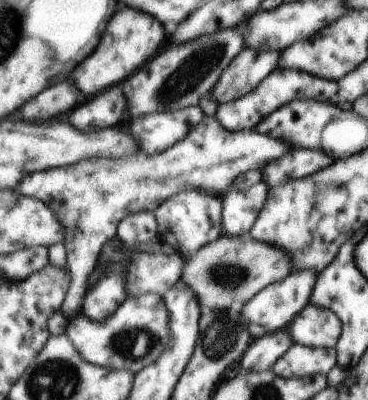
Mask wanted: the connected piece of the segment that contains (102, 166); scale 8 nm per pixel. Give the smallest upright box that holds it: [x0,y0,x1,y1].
[21,118,290,321]

